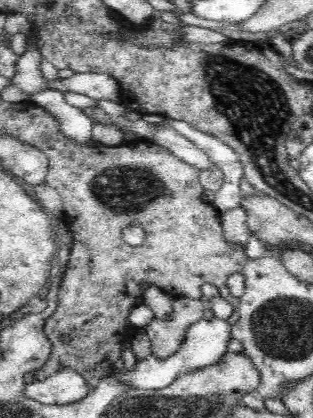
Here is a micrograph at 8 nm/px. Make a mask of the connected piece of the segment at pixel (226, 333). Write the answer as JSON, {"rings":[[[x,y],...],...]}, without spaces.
{"rings":[[[217,317],[210,320],[202,318],[187,329],[185,341],[174,355],[166,359],[158,359],[151,353],[146,359],[137,361],[132,369],[128,371],[125,371],[125,368],[115,369],[113,375],[133,389],[162,389],[170,385],[180,374],[216,363],[219,357],[228,350],[228,342],[231,337],[231,324],[227,320]]]}

